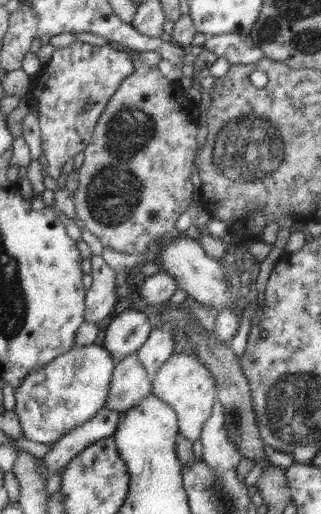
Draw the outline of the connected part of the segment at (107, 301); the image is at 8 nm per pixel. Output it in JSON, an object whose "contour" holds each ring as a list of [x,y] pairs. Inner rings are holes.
{"contour":[[[91,254],[92,285],[85,294],[84,321],[98,323],[118,307],[115,294],[117,273],[110,268],[101,255]]]}

